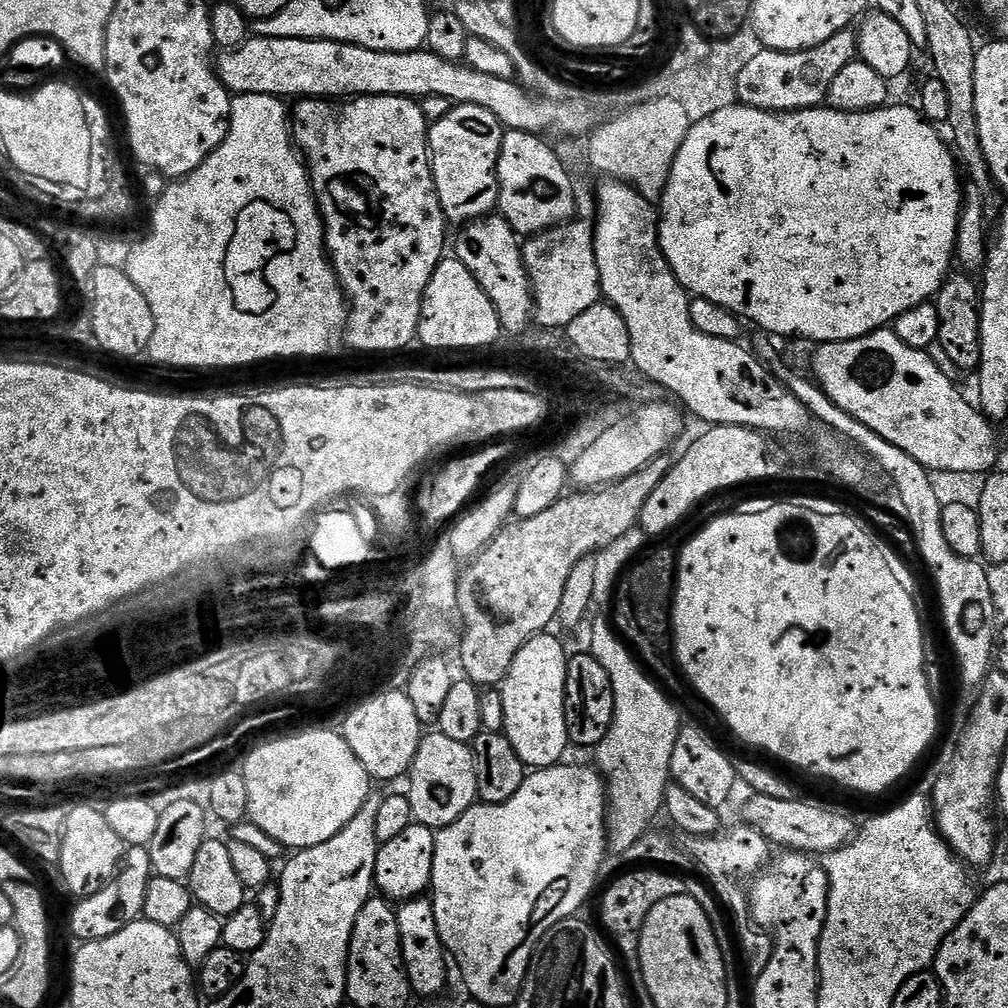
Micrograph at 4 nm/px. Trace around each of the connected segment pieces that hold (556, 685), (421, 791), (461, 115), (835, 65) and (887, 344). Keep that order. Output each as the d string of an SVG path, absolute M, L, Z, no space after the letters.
M552 634L531 636L518 650L510 670L502 685L502 706L506 706L506 722L504 735L518 750L518 758L529 769L552 768L565 759L564 751L570 748L566 734L566 714L564 713L564 695L566 694L566 670L568 669L569 653L564 652L564 644Z
M432 730L429 736L428 733L421 735L416 757L406 773L407 780L406 795L412 811L413 821L424 824L433 830L450 826L478 800L476 794L476 755L472 753L469 745L454 742L454 738L446 738L446 734L442 734L439 730Z
M473 104L455 105L444 119L429 129L429 156L432 177L445 219L462 226L491 215L499 205L500 184L497 182L497 159L505 129L496 115Z
M851 27L843 28L838 34L826 38L813 48L807 48L801 52L774 52L766 50L758 54L748 63L742 74L738 74L738 90L736 99L741 104L748 104L751 108L761 108L767 112L796 112L800 108L818 108L828 99L830 82L838 75L842 66L850 66L852 60L858 56L858 36Z
M880 328L877 332L871 332L865 336L859 336L853 340L833 340L824 342L819 345L820 348L812 356L812 372L820 389L825 392L828 397L838 406L842 406L842 410L846 410L846 414L850 414L854 418L858 418L858 422L862 422L865 426L870 426L870 430L874 430L874 434L882 434L882 438L886 438L886 442L894 442L894 446L898 446L898 450L906 450L906 454L910 454L910 458L914 458L914 462L922 462L922 466L932 471L974 471L985 474L991 473L997 467L996 464L996 432L993 421L989 420L983 412L972 408L968 405L968 400L952 385L952 380L943 372L944 368L932 359L923 348L911 348L906 346L906 342L902 342L902 338L898 338L898 334L891 328Z

